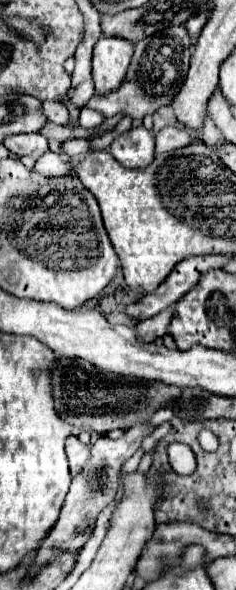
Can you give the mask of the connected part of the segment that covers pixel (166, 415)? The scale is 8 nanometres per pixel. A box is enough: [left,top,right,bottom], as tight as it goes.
[148,407,174,427]

